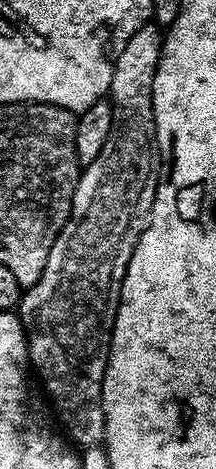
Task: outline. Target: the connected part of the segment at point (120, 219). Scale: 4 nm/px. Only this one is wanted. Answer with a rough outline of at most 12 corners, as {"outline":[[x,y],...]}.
{"outline":[[163,32],[114,62],[112,129],[20,300],[82,449],[106,434],[118,298],[150,222]]}

